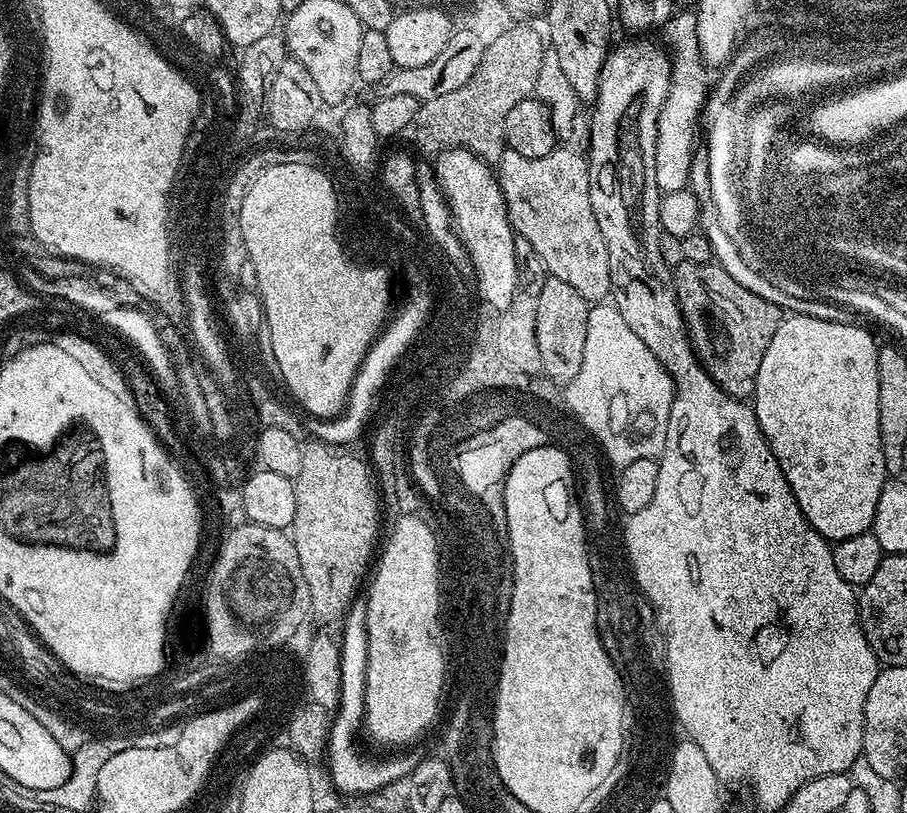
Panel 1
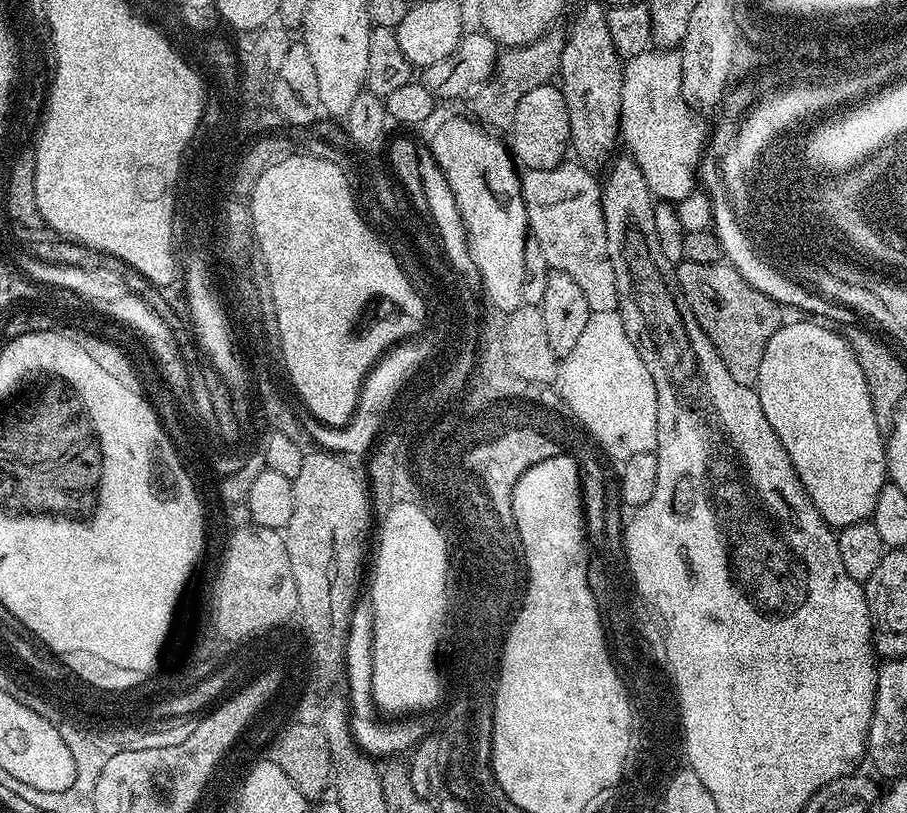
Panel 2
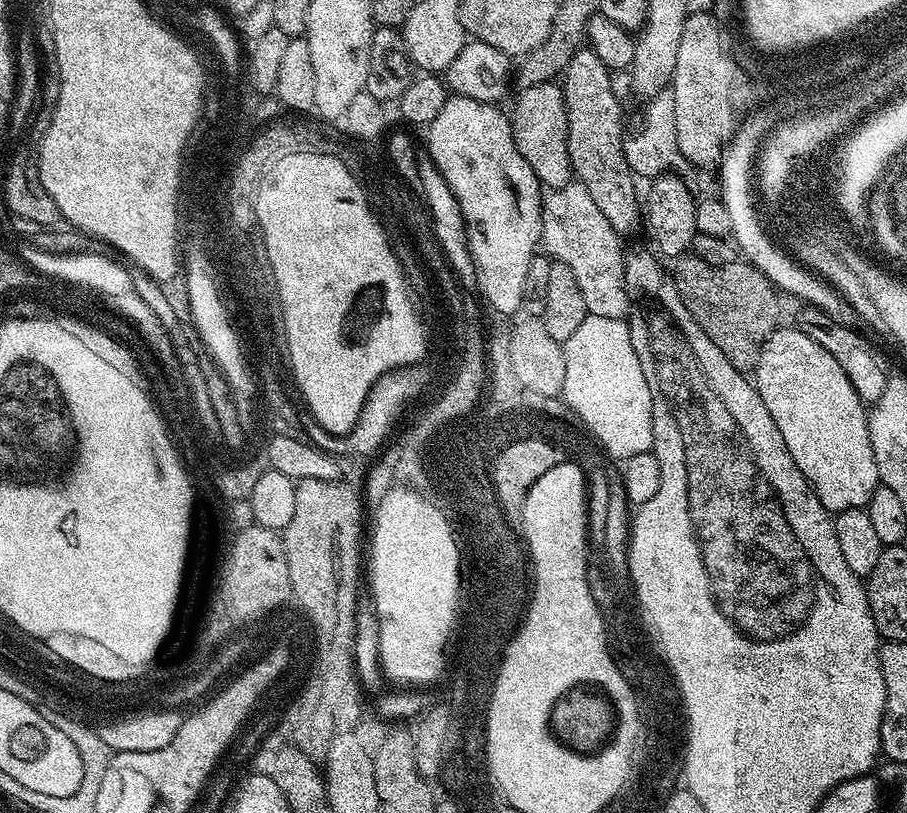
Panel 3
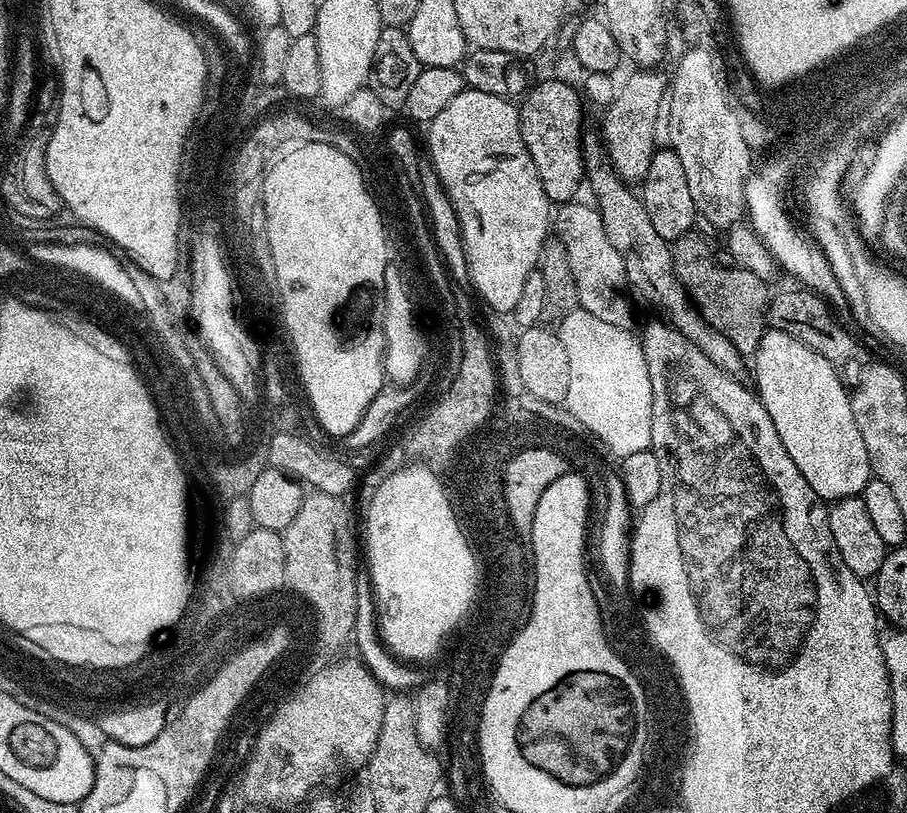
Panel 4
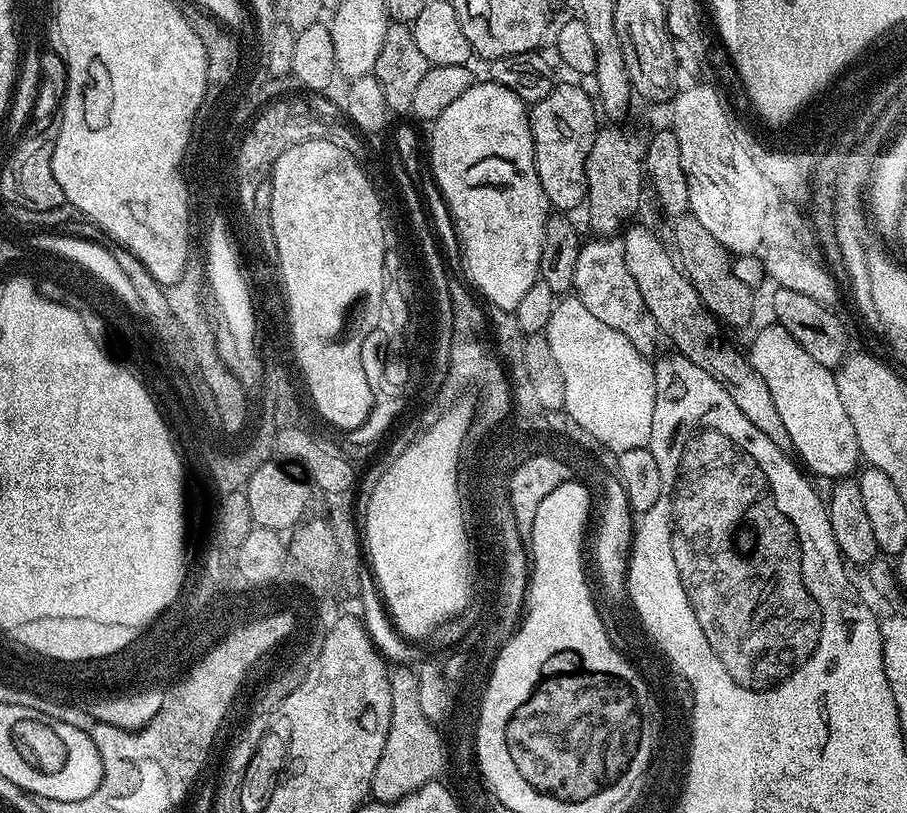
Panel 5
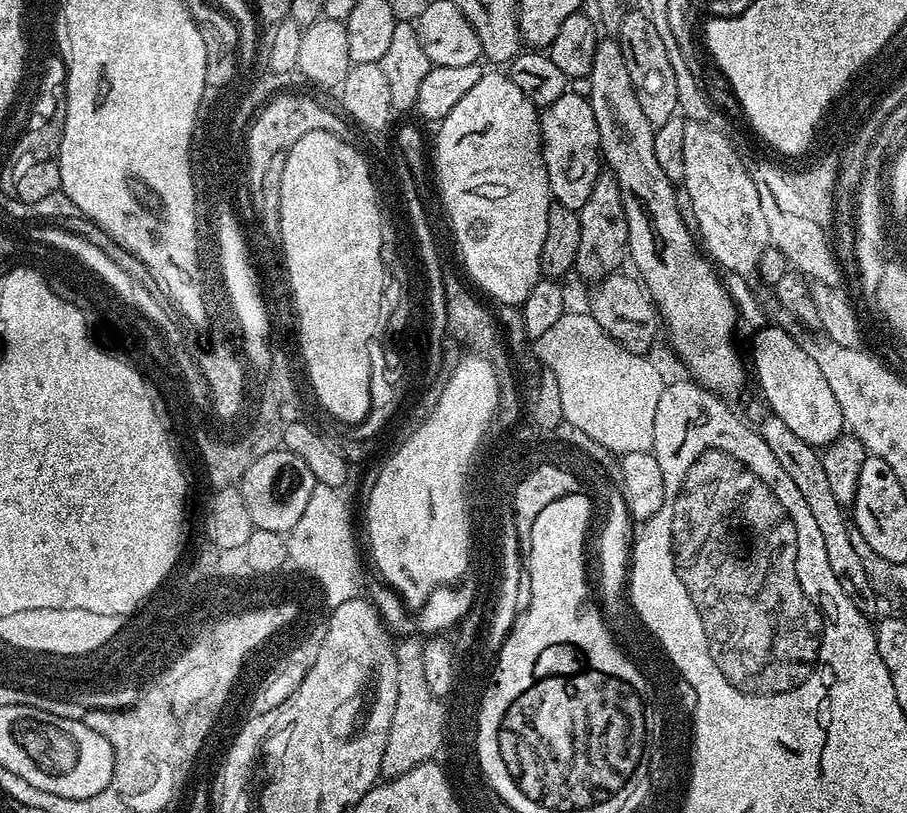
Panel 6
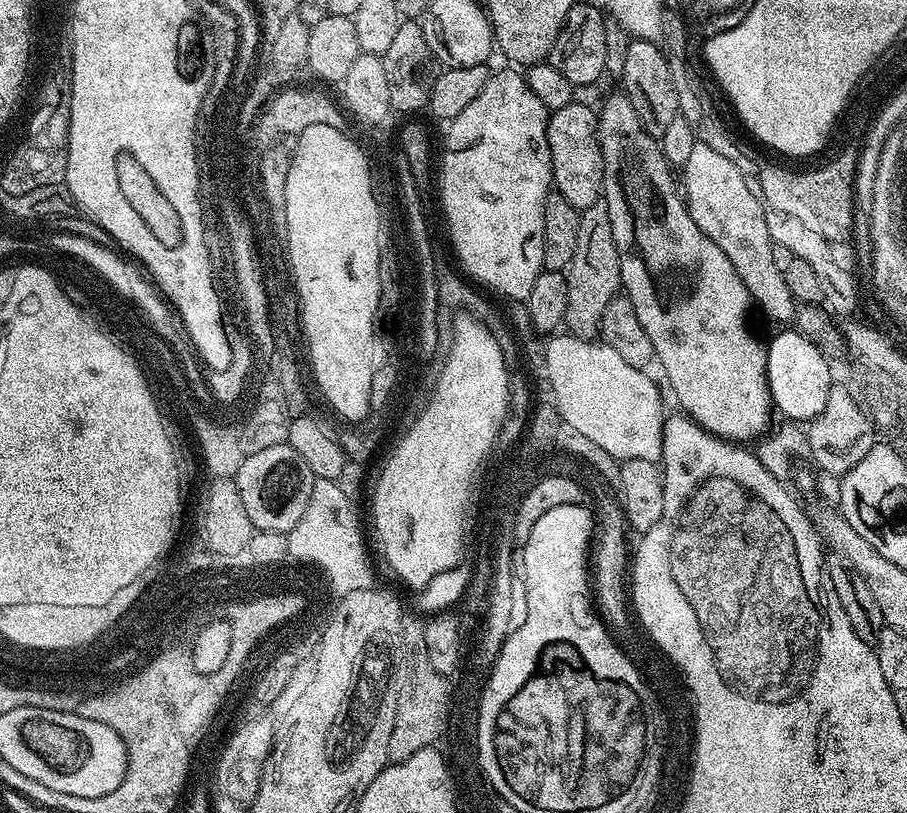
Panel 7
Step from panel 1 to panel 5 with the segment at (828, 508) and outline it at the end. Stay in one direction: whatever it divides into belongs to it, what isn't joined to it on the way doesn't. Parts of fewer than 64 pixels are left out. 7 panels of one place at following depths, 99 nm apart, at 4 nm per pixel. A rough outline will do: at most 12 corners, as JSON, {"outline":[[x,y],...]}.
{"outline":[[769,322],[746,355],[813,477],[862,457],[833,369]]}

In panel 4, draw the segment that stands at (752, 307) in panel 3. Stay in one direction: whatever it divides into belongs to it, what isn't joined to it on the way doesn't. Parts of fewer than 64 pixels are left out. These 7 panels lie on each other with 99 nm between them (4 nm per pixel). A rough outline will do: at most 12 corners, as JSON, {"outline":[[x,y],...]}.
{"outline":[[702,237],[671,241],[700,317],[741,354],[766,331],[769,285]]}

